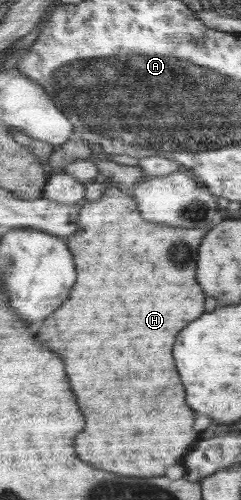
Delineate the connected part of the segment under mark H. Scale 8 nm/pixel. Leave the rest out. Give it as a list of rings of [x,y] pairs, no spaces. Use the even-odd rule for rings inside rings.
[[[107,186],[105,190],[106,193],[102,199],[88,202],[81,207],[80,229],[74,237],[67,239],[67,245],[69,249],[74,249],[74,257],[78,257],[78,265],[80,265],[78,285],[74,285],[74,293],[70,293],[70,301],[66,301],[66,305],[62,305],[62,309],[58,309],[56,313],[50,313],[46,321],[42,321],[38,337],[42,337],[42,341],[46,341],[50,349],[58,349],[58,353],[66,357],[66,365],[70,365],[70,385],[74,385],[74,393],[78,393],[78,401],[82,401],[82,413],[86,413],[86,433],[78,437],[78,457],[82,457],[82,461],[90,461],[90,465],[98,465],[98,469],[110,469],[112,473],[120,473],[126,477],[166,477],[166,473],[170,473],[170,469],[174,469],[174,465],[182,461],[182,457],[190,453],[190,449],[194,449],[194,441],[198,441],[198,431],[194,431],[196,413],[184,403],[184,387],[174,367],[172,345],[180,329],[184,329],[190,321],[198,319],[200,315],[206,315],[206,301],[210,301],[210,295],[204,293],[194,271],[198,267],[196,265],[198,247],[202,243],[202,237],[208,231],[176,229],[176,227],[148,223],[142,219],[137,201],[127,194],[127,189]],[[82,265],[88,265],[88,271],[84,271]]]

